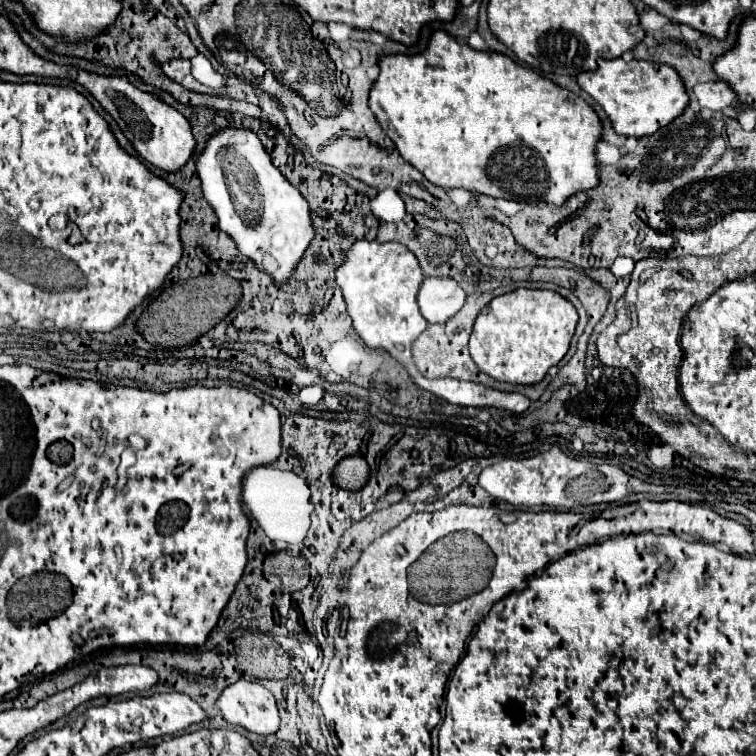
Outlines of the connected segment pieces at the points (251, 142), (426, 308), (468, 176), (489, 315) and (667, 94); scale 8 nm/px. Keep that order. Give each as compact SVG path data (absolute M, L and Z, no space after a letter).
M227 128L209 138L203 154L197 160L197 172L201 178L203 194L207 202L219 216L219 228L229 234L245 258L249 258L261 272L267 272L275 282L287 284L293 278L297 264L303 258L303 252L315 236L311 222L309 204L303 194L283 178L283 174L273 166L269 154L265 152L261 140L255 132L247 128Z
M427 276L419 288L419 308L427 322L447 322L465 304L465 292L453 278Z
M437 30L431 34L425 52L415 56L383 56L379 66L381 74L373 84L369 108L383 132L395 142L399 154L431 184L465 188L491 198L549 202L555 206L599 184L595 144L601 140L603 124L595 110L581 96L513 62L509 56L473 50L467 44L459 44L451 34Z
M516 288L493 298L477 316L471 332L471 358L495 380L537 384L569 350L577 326L577 310L561 294L548 289Z
M601 60L595 72L581 72L577 76L579 86L595 98L609 114L617 134L643 138L655 134L659 128L671 124L689 104L689 96L677 70L669 64L647 60Z

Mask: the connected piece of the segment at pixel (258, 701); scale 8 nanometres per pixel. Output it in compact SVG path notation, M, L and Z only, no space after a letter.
M239 680L223 690L217 700L227 722L239 724L255 734L269 736L279 728L279 712L273 694L259 682Z

